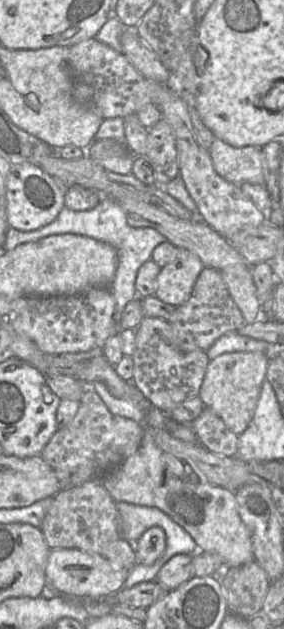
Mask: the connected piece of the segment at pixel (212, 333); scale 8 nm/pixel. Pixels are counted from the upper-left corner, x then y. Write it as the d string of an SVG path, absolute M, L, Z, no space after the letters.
M210 267L201 270L190 298L176 307L168 322L173 332L174 346L184 353L195 350L207 351L219 337L237 331L246 324L221 273Z

